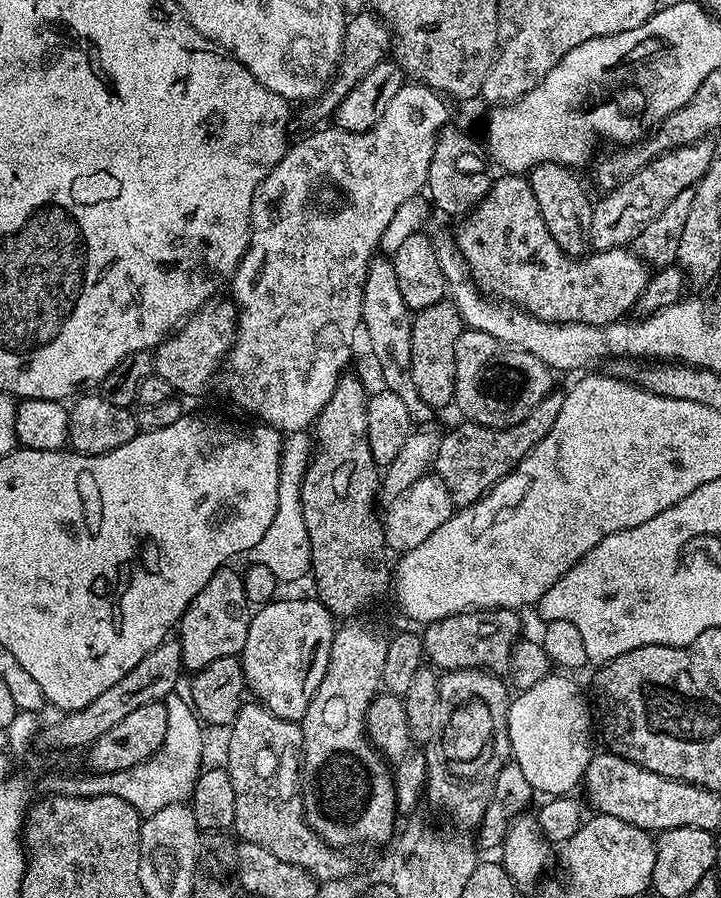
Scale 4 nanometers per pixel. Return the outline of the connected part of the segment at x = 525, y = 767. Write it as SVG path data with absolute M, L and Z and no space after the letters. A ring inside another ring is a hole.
M549 674L542 678L534 686L521 691L508 706L508 741L512 747L511 759L526 774L526 782L537 793L545 792L545 797L563 796L573 791L575 784L579 785L584 779L584 772L588 763L592 761L594 747L592 748L592 736L594 740L594 720L590 715L590 704L580 693L580 688L571 680L568 674L556 676Z

